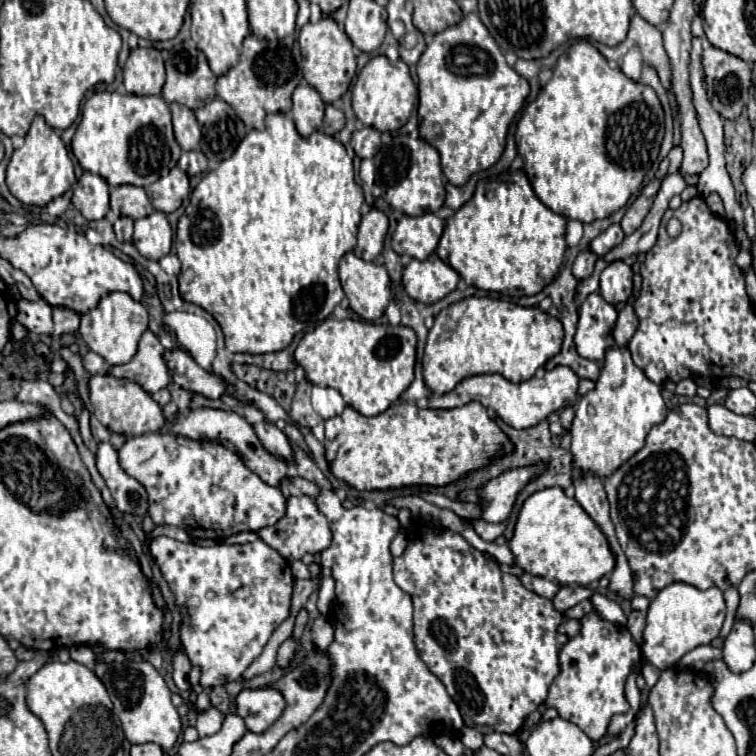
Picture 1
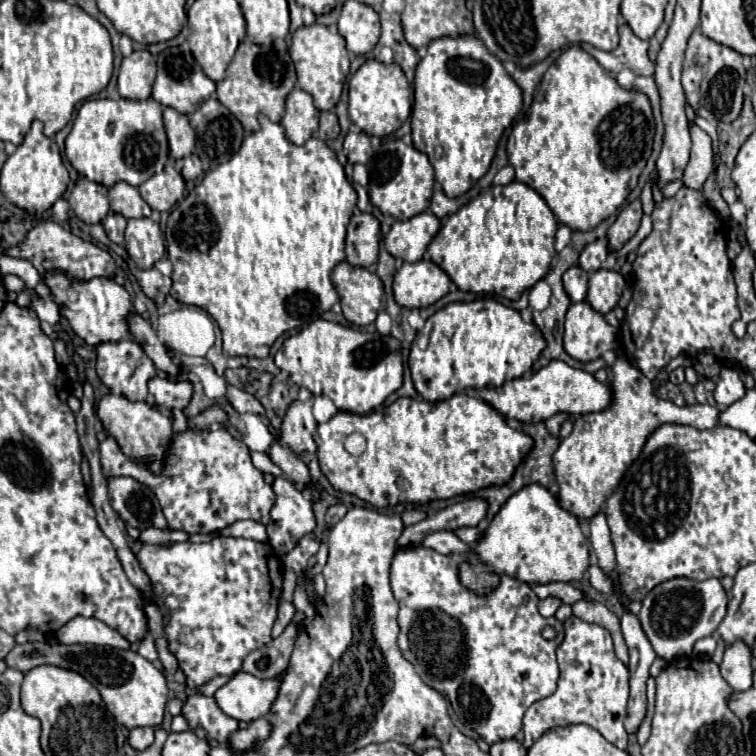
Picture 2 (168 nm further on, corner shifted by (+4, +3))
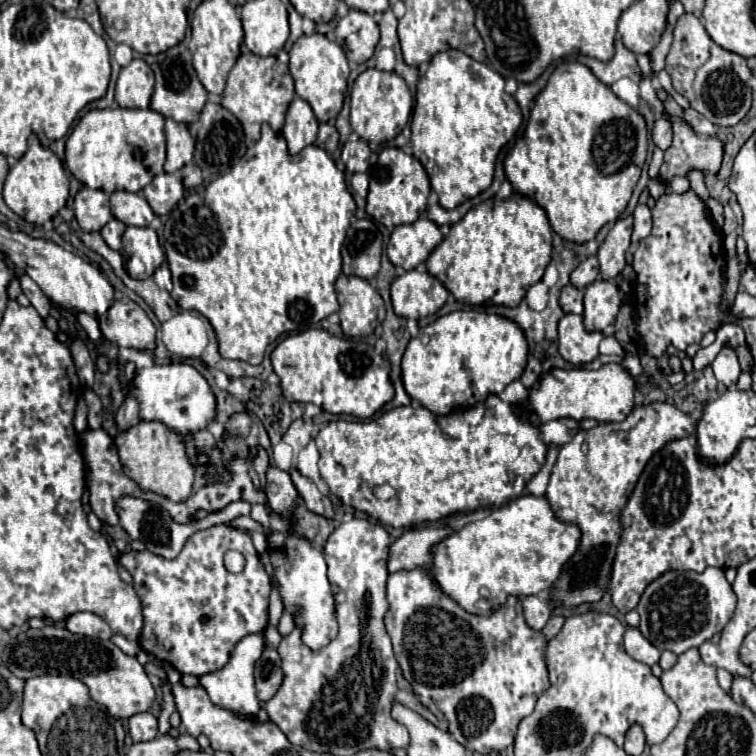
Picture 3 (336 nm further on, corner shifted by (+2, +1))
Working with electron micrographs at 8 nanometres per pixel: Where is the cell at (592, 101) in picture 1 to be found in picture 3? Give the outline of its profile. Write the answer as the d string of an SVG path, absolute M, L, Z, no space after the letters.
M566 61L554 69L548 85L538 95L524 135L516 141L504 161L504 171L516 193L528 197L546 211L554 233L572 243L586 243L596 237L602 225L616 221L626 209L626 203L640 179L646 149L648 129L644 117L620 101L610 87L598 83L588 67Z

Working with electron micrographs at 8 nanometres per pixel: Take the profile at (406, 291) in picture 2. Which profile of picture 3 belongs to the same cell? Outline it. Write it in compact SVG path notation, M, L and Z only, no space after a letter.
M422 267L396 277L390 293L394 313L404 319L428 317L436 313L448 299L446 287Z

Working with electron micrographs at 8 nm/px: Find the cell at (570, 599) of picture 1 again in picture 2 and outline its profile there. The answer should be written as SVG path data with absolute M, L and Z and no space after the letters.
M546 597L546 599L540 601L538 609L540 609L542 617L552 617L560 605L562 605L562 601L558 597Z

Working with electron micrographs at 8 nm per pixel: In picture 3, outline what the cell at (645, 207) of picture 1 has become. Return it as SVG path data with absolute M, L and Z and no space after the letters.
M632 217L618 219L616 225L608 231L604 243L600 245L596 257L600 261L600 277L602 279L614 279L626 265L626 251L630 247L630 235L632 235Z

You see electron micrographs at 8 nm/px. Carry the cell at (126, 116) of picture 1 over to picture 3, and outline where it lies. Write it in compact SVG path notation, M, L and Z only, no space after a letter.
M92 109L88 111L72 129L66 141L66 165L70 173L90 189L100 189L104 193L132 191L138 193L150 183L150 179L162 173L166 159L166 137L164 137L164 117L152 109Z

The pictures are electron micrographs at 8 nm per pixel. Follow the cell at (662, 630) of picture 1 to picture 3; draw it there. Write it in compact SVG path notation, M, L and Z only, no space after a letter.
M706 567L702 573L666 571L644 589L636 609L640 613L640 633L660 651L668 649L668 651L680 655L692 647L700 647L704 641L712 639L712 635L716 635L724 629L724 625L730 621L730 617L736 609L736 595L732 591L732 585L724 577L724 569Z

